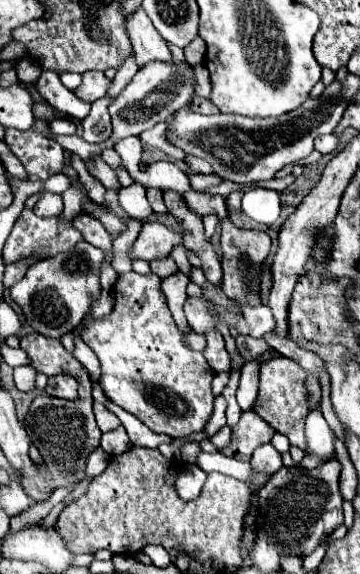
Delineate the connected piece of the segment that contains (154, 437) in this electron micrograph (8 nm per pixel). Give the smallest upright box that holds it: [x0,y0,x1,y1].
[106,402,172,448]

